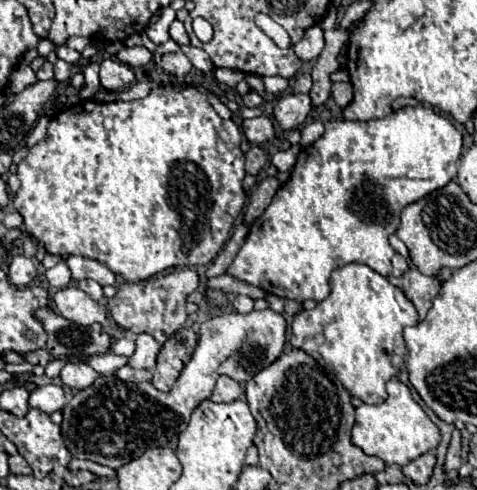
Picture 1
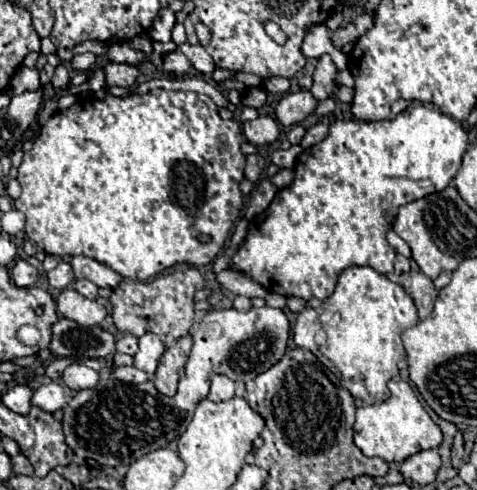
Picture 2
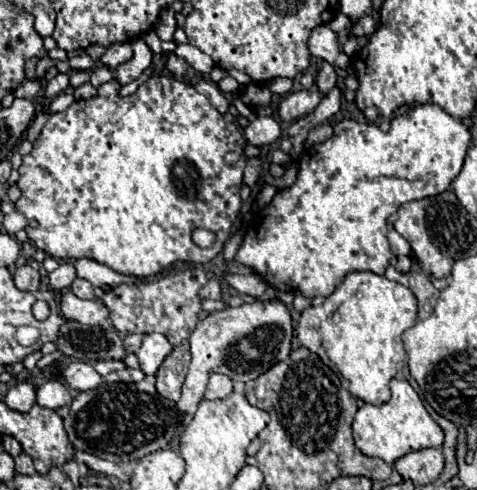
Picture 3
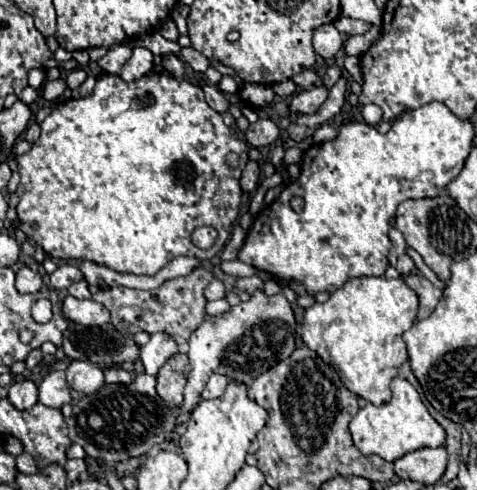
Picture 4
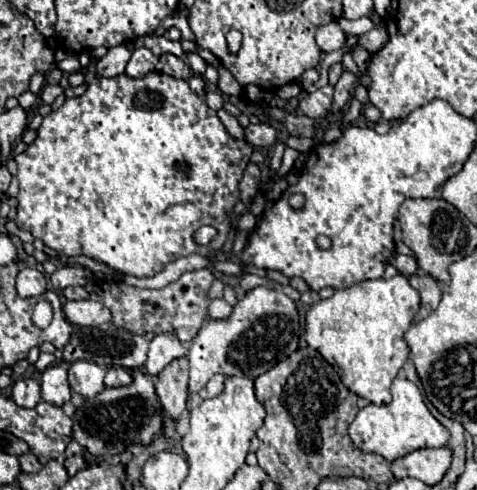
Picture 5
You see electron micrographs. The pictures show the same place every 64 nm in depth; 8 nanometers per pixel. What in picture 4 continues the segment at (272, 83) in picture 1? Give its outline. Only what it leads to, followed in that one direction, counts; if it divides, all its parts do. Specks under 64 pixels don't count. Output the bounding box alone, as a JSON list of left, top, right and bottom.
[272,79,296,98]

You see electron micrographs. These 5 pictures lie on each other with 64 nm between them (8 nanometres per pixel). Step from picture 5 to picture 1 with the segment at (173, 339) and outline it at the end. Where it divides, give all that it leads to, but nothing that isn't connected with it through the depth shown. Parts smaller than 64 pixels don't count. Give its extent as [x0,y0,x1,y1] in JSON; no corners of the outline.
[128,334,162,370]

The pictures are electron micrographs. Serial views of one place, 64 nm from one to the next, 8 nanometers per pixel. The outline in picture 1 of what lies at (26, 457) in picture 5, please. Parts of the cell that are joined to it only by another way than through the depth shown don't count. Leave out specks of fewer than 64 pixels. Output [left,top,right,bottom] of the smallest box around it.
[10,454,32,474]

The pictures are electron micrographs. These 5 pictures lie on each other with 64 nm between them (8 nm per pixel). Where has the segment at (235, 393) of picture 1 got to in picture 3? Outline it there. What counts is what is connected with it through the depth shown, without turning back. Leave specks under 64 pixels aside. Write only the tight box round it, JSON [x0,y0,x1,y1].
[204,374,232,400]

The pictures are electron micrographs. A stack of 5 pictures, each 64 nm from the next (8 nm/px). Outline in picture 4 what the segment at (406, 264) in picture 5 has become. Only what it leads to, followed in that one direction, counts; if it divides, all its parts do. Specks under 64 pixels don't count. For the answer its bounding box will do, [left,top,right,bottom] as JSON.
[396,254,416,278]

